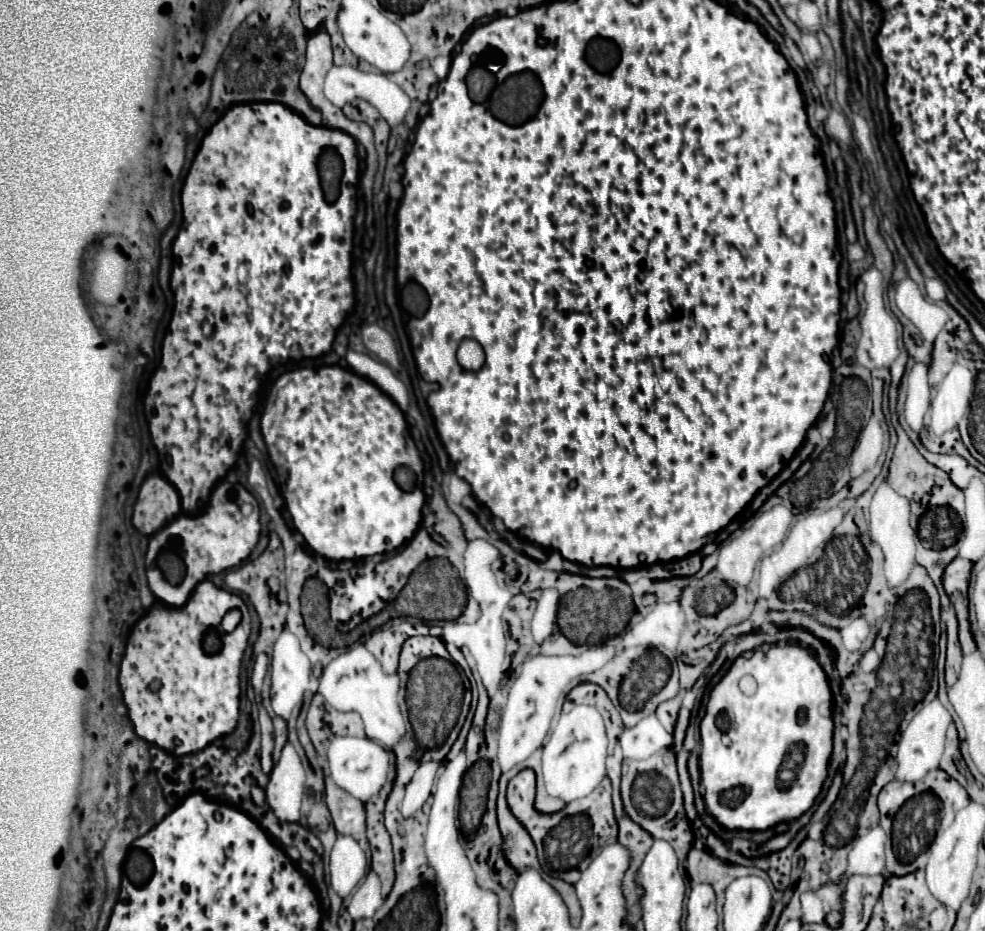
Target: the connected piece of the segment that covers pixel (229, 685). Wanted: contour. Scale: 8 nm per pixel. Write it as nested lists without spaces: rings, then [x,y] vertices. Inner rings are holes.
[[[204,579],[190,595],[188,605],[170,607],[164,603],[154,603],[134,625],[120,665],[120,687],[128,715],[134,723],[134,731],[142,739],[162,747],[172,755],[186,755],[202,751],[214,739],[230,733],[236,727],[240,714],[240,670],[244,649],[248,645],[250,621],[242,621],[240,629],[234,629],[230,635],[220,635],[222,649],[215,655],[206,654],[202,643],[208,629],[216,627],[218,633],[222,617],[240,605],[244,605],[244,601],[238,595],[218,589],[212,581]]]

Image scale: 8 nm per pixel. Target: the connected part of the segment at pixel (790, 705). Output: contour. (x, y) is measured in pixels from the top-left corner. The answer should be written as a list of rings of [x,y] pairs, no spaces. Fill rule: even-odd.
[[[782,643],[782,645],[770,645],[766,651],[754,649],[750,657],[744,655],[736,657],[730,671],[712,689],[706,705],[706,715],[700,723],[700,735],[702,735],[700,771],[702,771],[706,809],[726,829],[764,831],[780,821],[798,819],[812,807],[814,799],[822,789],[822,783],[828,777],[832,733],[834,733],[832,691],[828,685],[828,677],[812,649],[800,643]],[[746,675],[754,677],[756,681],[756,691],[752,695],[744,695],[738,685],[740,679]],[[722,711],[726,711],[730,719],[728,729],[728,737],[732,739],[730,747],[722,745],[720,741],[722,731],[716,727],[716,715]],[[786,771],[792,775],[790,781],[782,779],[782,773]]]

